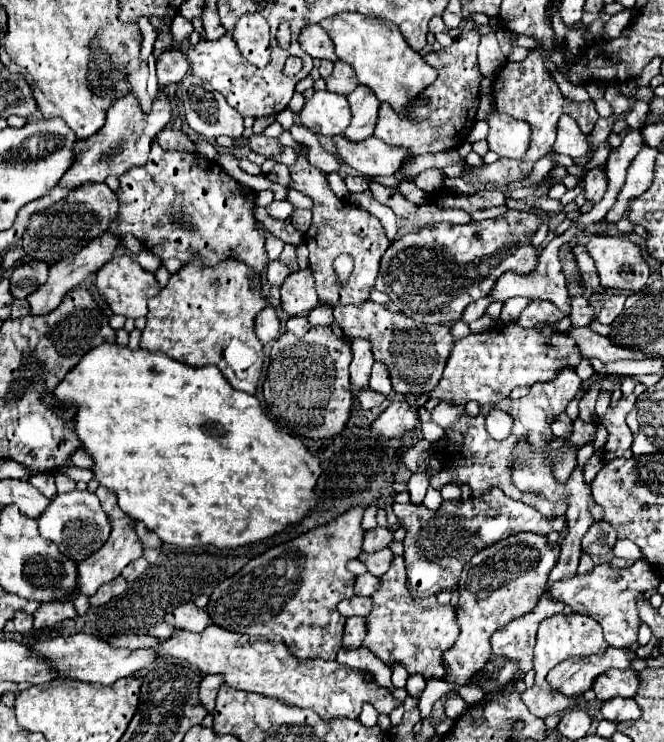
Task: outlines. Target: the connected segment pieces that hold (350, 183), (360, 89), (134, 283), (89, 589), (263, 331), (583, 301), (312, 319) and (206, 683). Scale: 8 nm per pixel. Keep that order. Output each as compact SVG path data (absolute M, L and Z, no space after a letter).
M347 176L345 184L347 184L349 192L363 192L369 187L368 182L359 176Z
M357 86L349 96L351 104L351 124L345 128L343 136L349 138L349 142L361 142L369 136L373 136L375 122L377 122L377 110L379 110L379 100L375 98L373 90L367 90L367 86Z
M115 256L111 262L107 262L97 272L97 290L103 296L103 300L111 306L113 314L123 314L125 318L139 318L147 316L147 300L157 296L161 292L161 286L157 284L155 276L147 270L143 270L131 256Z
M99 486L97 496L99 496L99 500L101 500L101 506L103 506L105 514L107 514L109 520L111 520L111 528L113 528L113 530L111 530L109 540L105 542L105 546L101 546L101 550L97 550L95 554L91 554L89 558L85 558L85 560L79 564L79 588L77 588L77 592L75 592L73 596L69 596L69 600L75 598L75 596L79 596L79 594L93 596L103 584L107 584L109 580L117 578L129 562L141 558L141 554L143 554L139 536L135 534L135 520L133 520L131 516L127 516L127 514L119 508L117 496L115 496L113 492L109 492L109 490L103 490L103 486Z
M267 296L265 310L261 310L257 314L257 318L255 318L255 332L257 332L259 338L265 338L265 344L275 340L279 336L279 332L281 332L281 322L279 322L279 318L275 314L273 304L269 302L269 296Z
M575 296L571 298L571 322L573 326L589 326L595 320L595 308L589 304L585 296Z
M318 304L308 315L308 321L312 327L331 326L334 322L332 310L324 305Z
M203 676L203 680L201 680L201 706L205 706L207 714L213 712L215 696L217 696L217 690L221 684L223 684L221 676Z

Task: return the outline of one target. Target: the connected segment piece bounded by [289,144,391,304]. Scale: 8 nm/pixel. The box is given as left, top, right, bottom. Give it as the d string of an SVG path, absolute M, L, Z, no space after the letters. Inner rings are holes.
M299 144L297 156L299 156L297 164L289 166L291 174L289 188L307 194L313 200L313 224L309 238L313 240L313 244L307 244L307 248L309 248L309 268L313 270L317 282L319 300L321 304L363 304L369 298L371 286L375 284L379 272L379 260L391 242L385 238L383 226L375 216L353 206L347 200L339 200L333 194L333 190L327 184L327 174L309 164L305 144ZM339 254L351 254L355 260L355 268L345 284L339 284L333 268L333 260Z

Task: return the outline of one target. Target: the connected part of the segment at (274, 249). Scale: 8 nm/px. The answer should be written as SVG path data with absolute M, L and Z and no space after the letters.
M269 236L267 242L265 242L265 248L267 248L269 260L277 260L279 254L281 254L281 250L283 250L283 246L285 246L283 240L279 240L279 238L275 238L275 236Z

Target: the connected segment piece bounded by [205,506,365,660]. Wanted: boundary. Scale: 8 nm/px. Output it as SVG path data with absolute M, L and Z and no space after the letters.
M359 506L351 508L349 512L335 518L331 524L301 534L281 546L273 546L265 550L261 556L249 560L233 578L217 584L209 596L207 612L213 624L249 636L281 636L289 648L289 652L301 660L335 660L341 648L341 634L345 626L345 618L339 614L337 604L345 598L353 596L353 582L355 576L347 572L347 562L361 554L363 544L363 530L361 530L363 510Z

